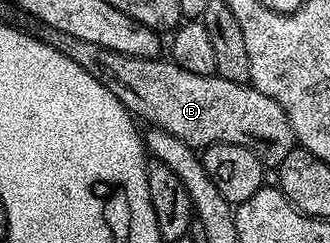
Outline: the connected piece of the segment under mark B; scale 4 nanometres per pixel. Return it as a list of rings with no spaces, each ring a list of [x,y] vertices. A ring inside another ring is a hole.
[[[46,30],[41,38],[48,46],[63,52],[63,56],[75,60],[83,72],[91,72],[95,80],[102,82],[128,108],[134,119],[143,118],[152,127],[179,136],[189,146],[204,148],[222,142],[255,148],[258,158],[269,168],[283,164],[283,156],[295,148],[293,129],[283,108],[251,84],[223,80],[217,73],[195,76],[195,72],[179,68],[175,61],[164,62],[164,57],[132,58],[58,30]]]

